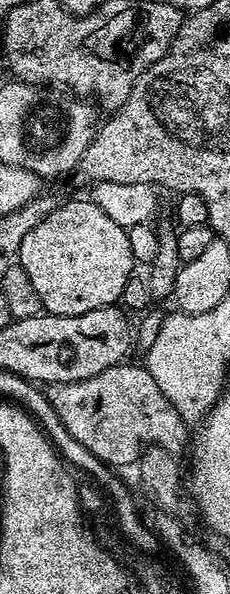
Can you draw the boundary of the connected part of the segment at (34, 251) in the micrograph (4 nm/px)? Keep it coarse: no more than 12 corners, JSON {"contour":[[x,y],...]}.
{"contour":[[92,201],[30,226],[19,266],[50,315],[120,300],[126,228]]}

